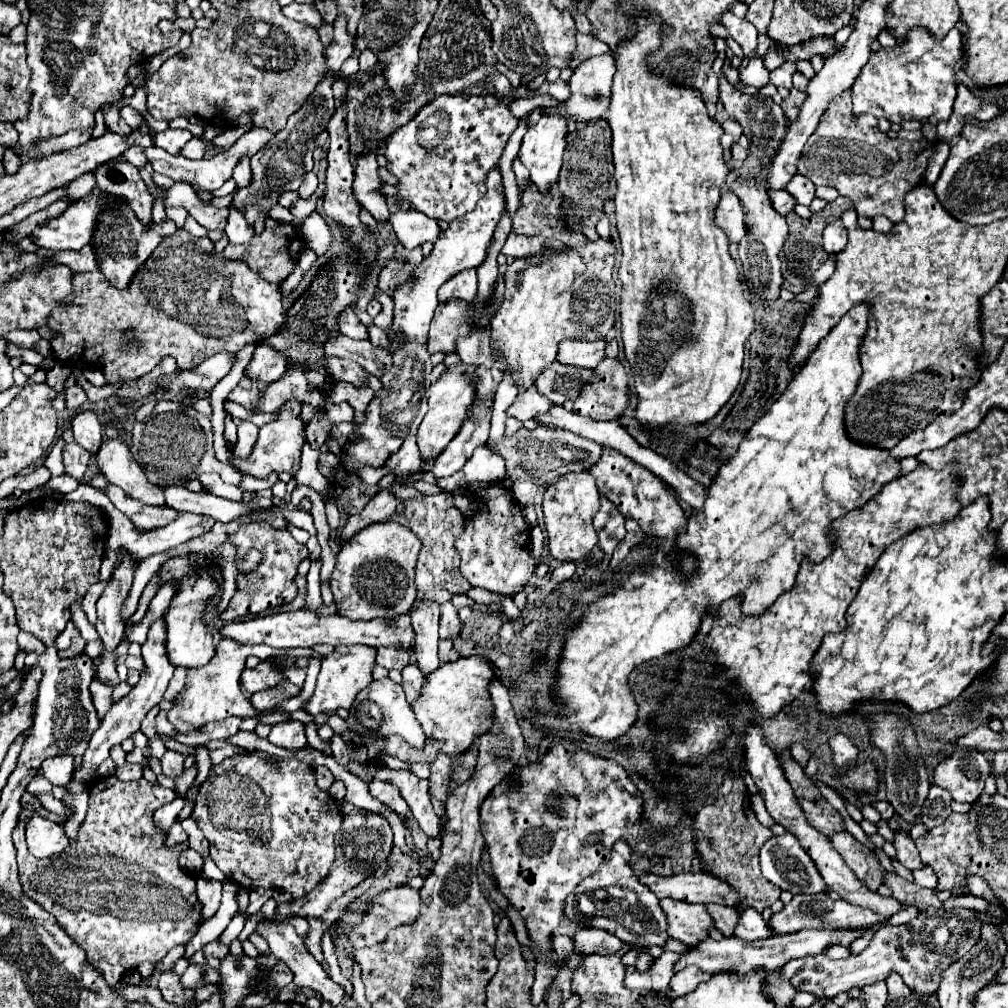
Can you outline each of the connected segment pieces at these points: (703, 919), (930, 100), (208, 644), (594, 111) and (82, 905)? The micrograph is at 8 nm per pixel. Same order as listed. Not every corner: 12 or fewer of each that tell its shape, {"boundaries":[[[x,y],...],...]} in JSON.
{"boundaries":[[[663,898],[669,936],[689,948],[705,940],[713,918],[703,904]],[[957,28],[871,52],[853,116],[937,124],[953,112]],[[199,568],[163,616],[173,666],[199,668],[213,658],[215,638],[203,620],[219,592]],[[611,54],[581,62],[569,82],[567,118],[589,122],[609,108]],[[89,782],[89,812],[57,858],[25,826],[25,896],[115,986],[199,930],[187,844],[153,814],[175,792]]]}

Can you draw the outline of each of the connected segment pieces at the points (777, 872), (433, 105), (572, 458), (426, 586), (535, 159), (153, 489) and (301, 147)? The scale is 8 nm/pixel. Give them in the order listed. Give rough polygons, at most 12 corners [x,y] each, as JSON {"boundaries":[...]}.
{"boundaries":[[[789,832],[765,842],[761,870],[791,894],[827,884]],[[493,96],[433,98],[387,140],[397,202],[461,218],[517,118]],[[549,426],[487,448],[525,504],[541,484],[589,470],[603,446]],[[453,496],[403,504],[421,540],[417,596],[467,594],[455,536],[465,516]],[[549,110],[519,150],[539,190],[555,182],[567,146],[567,118]],[[121,436],[95,458],[109,484],[149,506],[165,504]],[[331,76],[251,158],[233,206],[251,224],[281,184],[313,168],[313,140],[335,110]]]}

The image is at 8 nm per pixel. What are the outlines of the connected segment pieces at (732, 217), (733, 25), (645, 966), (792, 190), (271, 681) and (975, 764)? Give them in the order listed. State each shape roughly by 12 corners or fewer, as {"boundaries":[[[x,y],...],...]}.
{"boundaries":[[[723,188],[715,224],[731,242],[747,234],[741,202]],[[733,12],[721,14],[723,28],[747,56],[755,52],[757,30]],[[633,945],[630,949],[637,951],[637,968],[639,972],[647,971],[653,957],[645,952],[647,948]],[[797,176],[787,184],[791,196],[799,204],[809,206],[815,198],[815,184]],[[269,662],[245,668],[241,686],[253,694],[285,680]],[[955,750],[935,768],[935,784],[973,804],[991,764],[977,750]]]}

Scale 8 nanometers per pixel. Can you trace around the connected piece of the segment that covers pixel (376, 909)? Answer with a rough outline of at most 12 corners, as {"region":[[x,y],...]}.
{"region":[[385,890],[349,940],[355,948],[383,942],[389,930],[417,918],[419,892]]}

